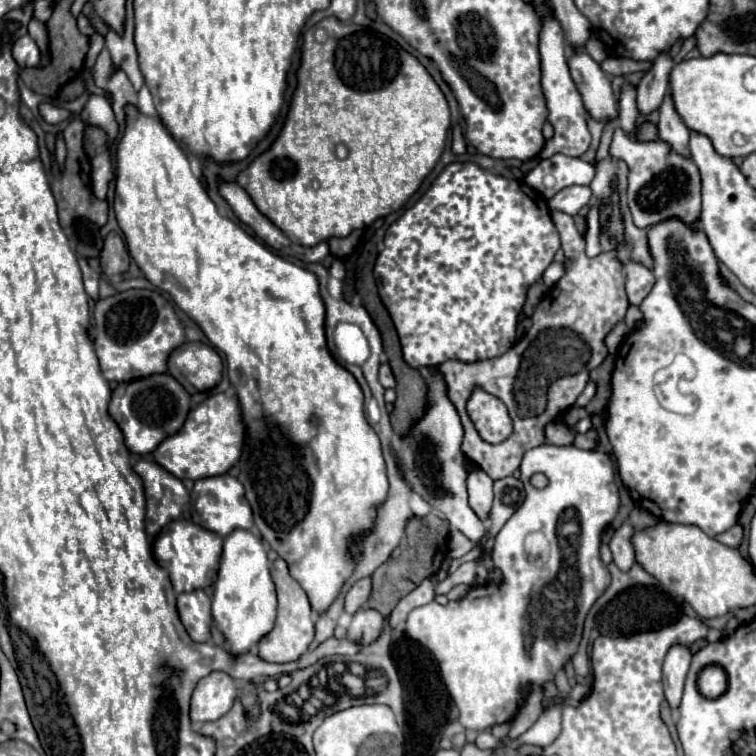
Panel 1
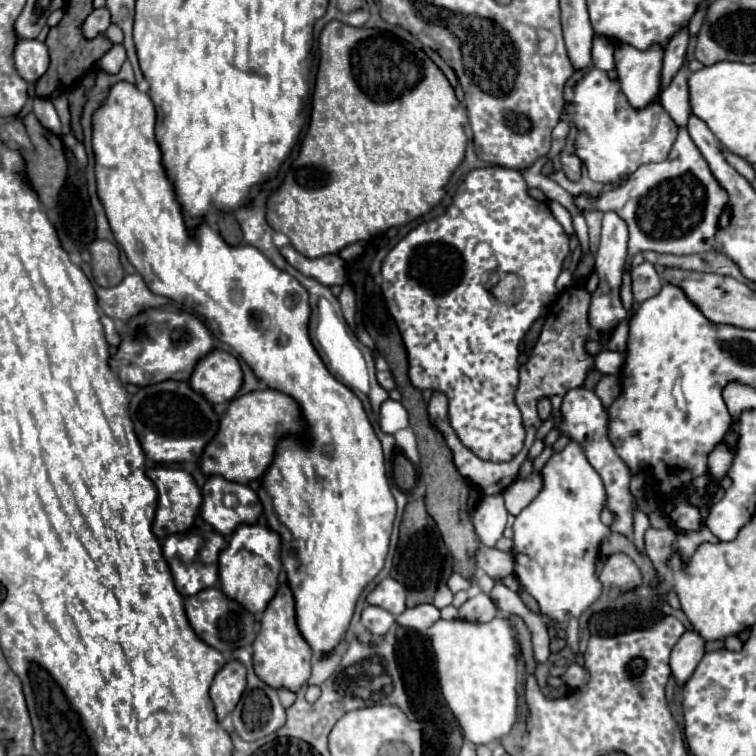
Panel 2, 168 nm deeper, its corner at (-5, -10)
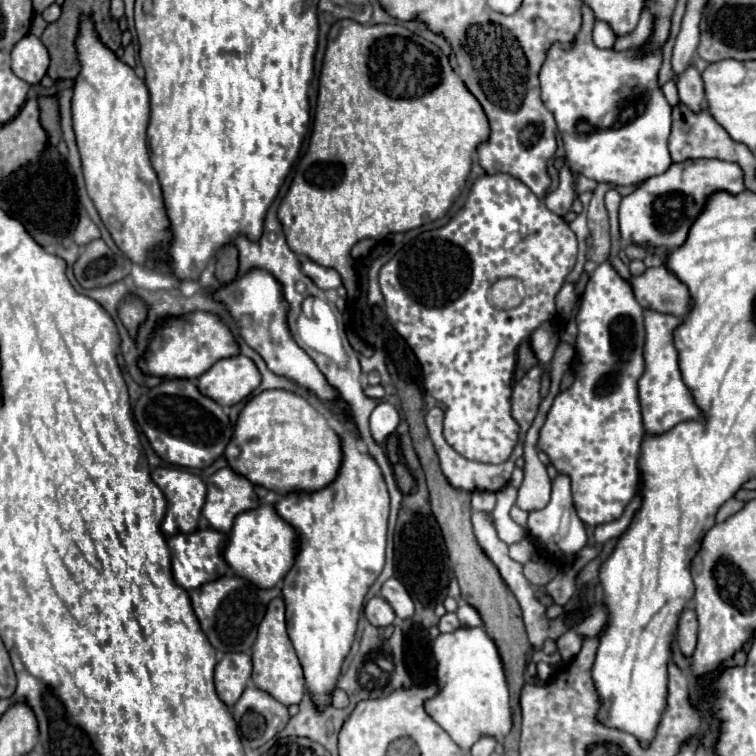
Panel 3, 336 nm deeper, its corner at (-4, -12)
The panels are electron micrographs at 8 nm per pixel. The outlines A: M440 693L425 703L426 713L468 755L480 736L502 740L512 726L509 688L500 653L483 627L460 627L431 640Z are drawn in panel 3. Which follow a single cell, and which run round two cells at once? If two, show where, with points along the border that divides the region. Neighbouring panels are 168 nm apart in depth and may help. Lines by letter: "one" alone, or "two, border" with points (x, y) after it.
A: one

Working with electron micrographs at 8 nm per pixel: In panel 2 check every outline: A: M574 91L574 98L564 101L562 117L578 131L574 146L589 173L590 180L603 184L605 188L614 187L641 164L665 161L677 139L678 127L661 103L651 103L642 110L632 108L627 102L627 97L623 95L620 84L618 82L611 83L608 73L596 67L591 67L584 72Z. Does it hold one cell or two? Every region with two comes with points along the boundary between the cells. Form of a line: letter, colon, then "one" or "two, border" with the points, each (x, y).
A: one

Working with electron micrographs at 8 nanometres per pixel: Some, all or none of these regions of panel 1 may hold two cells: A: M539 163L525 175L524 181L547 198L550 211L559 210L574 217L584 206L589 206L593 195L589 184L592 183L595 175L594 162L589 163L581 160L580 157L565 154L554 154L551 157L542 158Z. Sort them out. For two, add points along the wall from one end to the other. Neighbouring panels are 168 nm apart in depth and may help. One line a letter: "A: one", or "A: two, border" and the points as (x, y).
A: two, border (588, 185), (575, 183), (566, 185), (547, 199)

